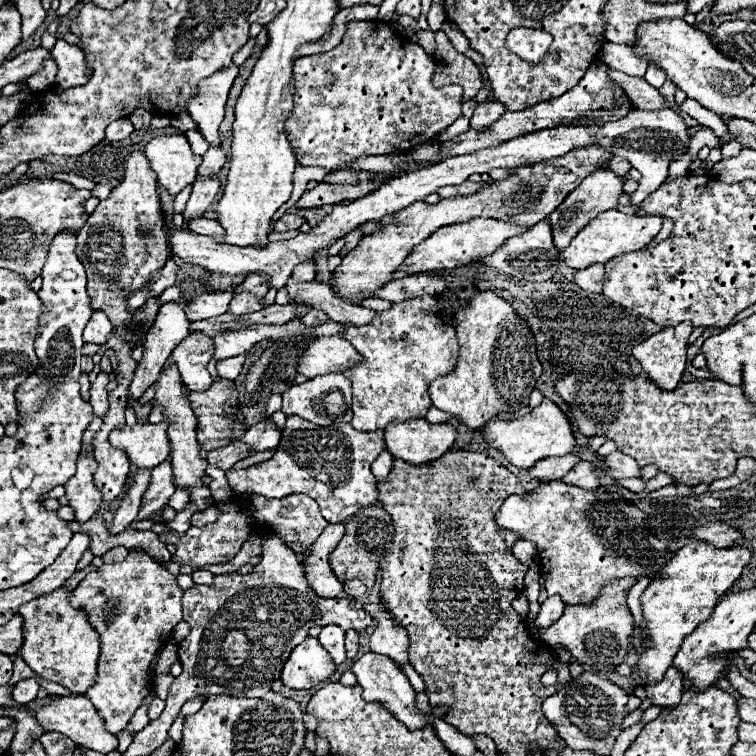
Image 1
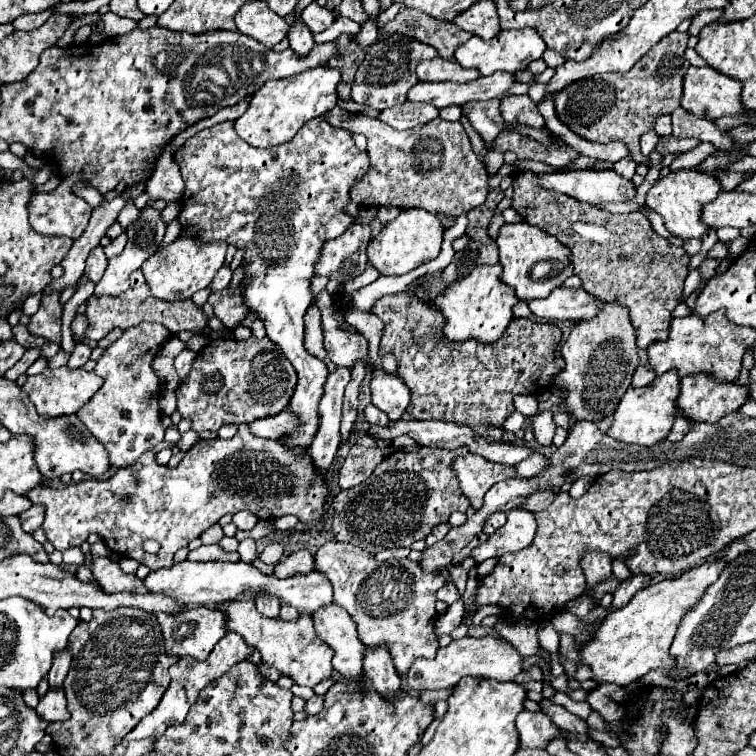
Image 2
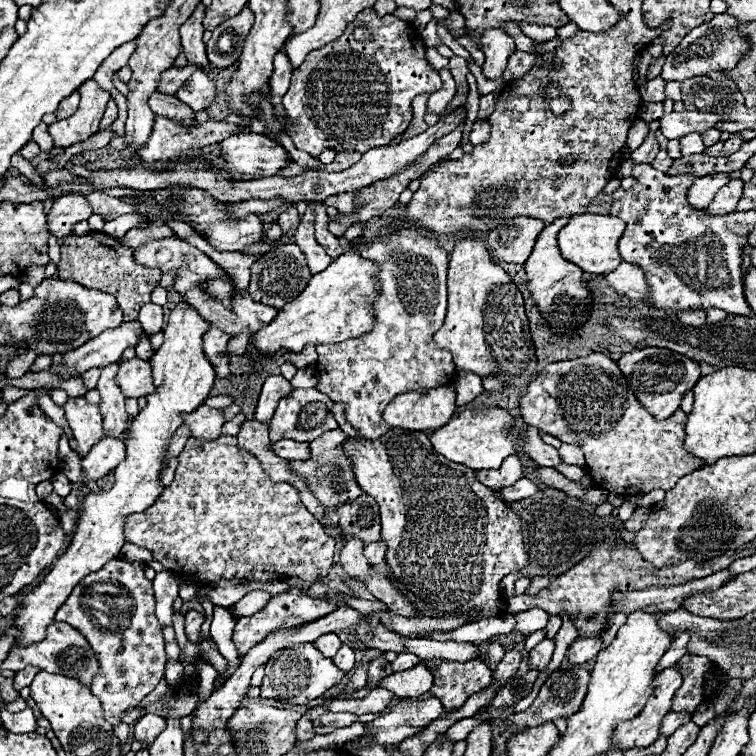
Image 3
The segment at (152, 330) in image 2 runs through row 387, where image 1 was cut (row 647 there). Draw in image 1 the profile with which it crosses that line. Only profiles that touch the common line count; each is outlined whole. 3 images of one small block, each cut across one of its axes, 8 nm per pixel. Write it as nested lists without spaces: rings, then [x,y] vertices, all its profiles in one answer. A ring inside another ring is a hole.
[[[130,550],[128,558],[120,564],[100,566],[76,586],[72,604],[84,606],[84,610],[88,612],[90,624],[100,632],[100,638],[102,638],[96,684],[90,686],[84,696],[90,698],[94,706],[98,706],[98,712],[106,720],[106,728],[110,732],[118,734],[122,728],[126,728],[134,712],[142,706],[142,700],[152,692],[148,666],[154,654],[168,642],[172,628],[182,620],[182,596],[184,596],[184,590],[176,584],[176,578],[156,558],[148,556],[142,550]]]

